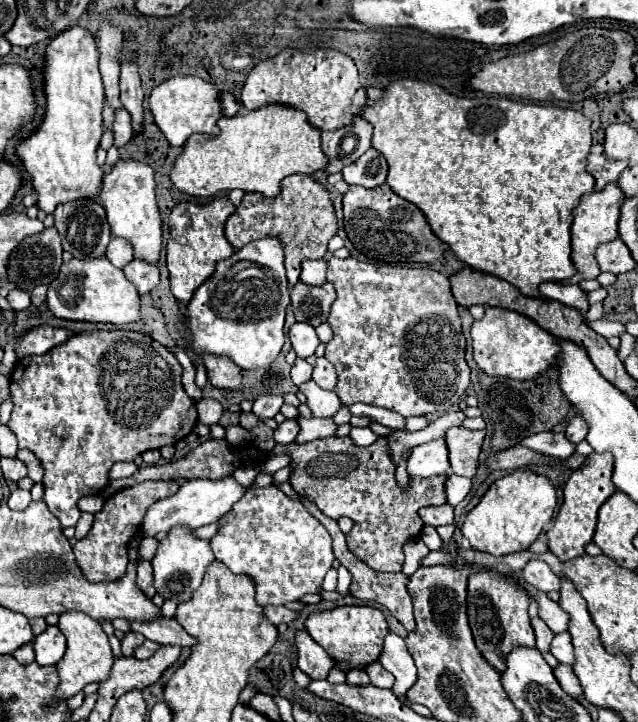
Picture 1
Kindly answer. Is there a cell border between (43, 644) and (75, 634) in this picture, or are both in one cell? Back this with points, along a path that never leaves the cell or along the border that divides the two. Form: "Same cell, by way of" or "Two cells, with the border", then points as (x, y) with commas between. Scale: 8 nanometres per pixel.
Two cells, with the border (56, 666), (66, 652), (66, 637), (62, 635), (62, 632), (60, 631), (60, 628), (57, 625)

